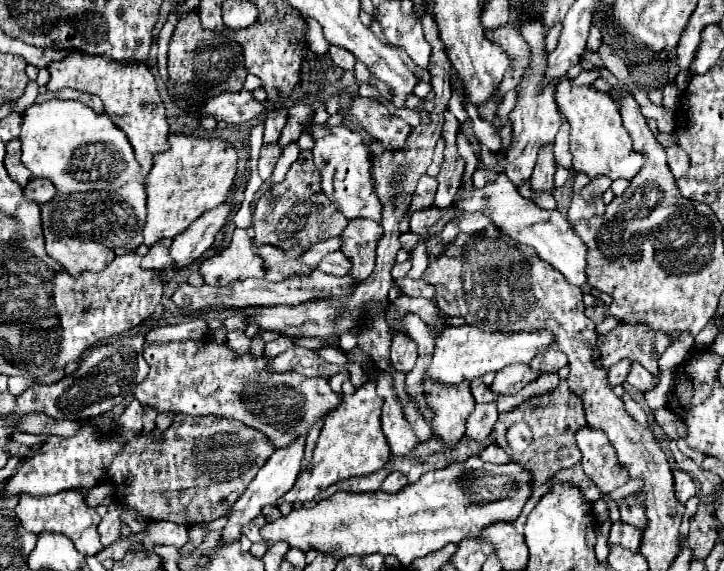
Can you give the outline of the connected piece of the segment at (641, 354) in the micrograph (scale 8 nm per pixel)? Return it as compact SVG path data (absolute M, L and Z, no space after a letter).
M618 324L608 334L598 334L596 364L610 368L624 358L640 362L648 372L658 372L658 358L672 344L666 332L652 332L644 324Z

